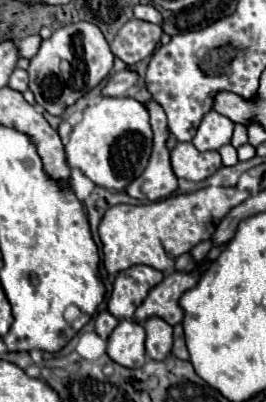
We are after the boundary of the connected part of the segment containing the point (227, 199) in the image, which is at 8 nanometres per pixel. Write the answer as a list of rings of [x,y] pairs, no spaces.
[[[204,187],[188,195],[172,195],[146,205],[110,207],[98,229],[106,271],[116,275],[138,263],[150,265],[158,271],[172,271],[176,257],[190,251],[200,241],[210,239],[226,213],[248,197],[250,191],[238,191],[236,187]]]

